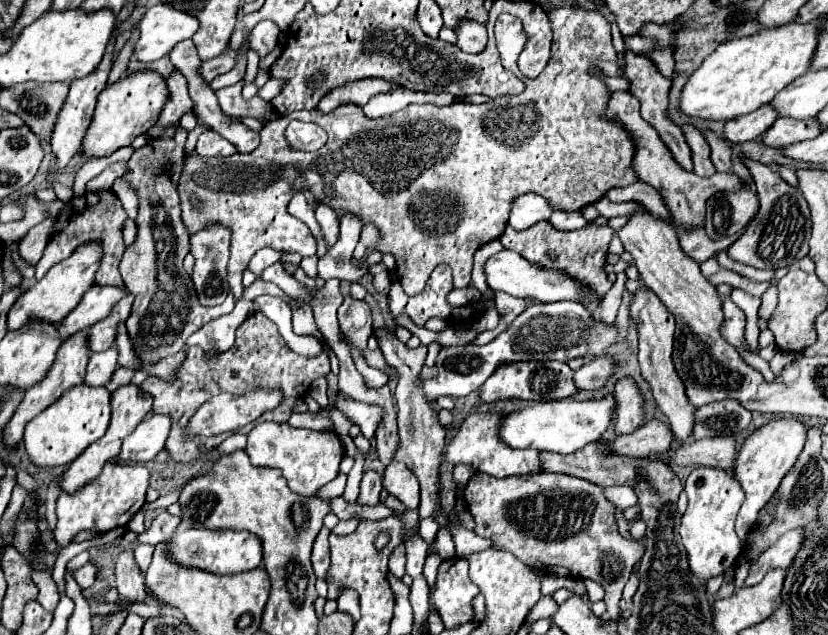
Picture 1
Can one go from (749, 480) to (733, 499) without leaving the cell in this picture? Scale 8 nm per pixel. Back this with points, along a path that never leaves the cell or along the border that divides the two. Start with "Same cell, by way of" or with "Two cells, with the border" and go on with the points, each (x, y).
Two cells, with the border (731, 471), (734, 480), (738, 481), (742, 492), (745, 492), (745, 500), (743, 505), (741, 505), (735, 523), (735, 531), (739, 539), (744, 543)

